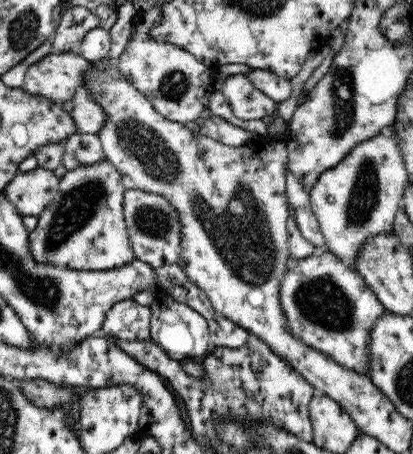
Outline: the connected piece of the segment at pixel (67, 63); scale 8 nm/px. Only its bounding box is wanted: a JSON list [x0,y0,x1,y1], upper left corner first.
[21,51,90,105]

